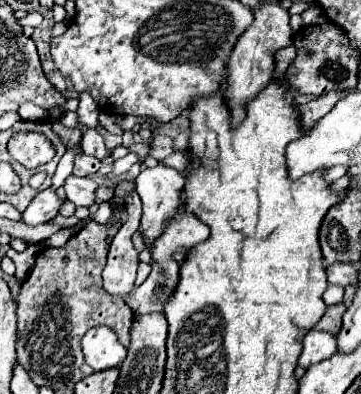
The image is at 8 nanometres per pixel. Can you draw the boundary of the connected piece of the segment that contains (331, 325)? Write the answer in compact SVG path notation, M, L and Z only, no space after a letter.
M337 304L337 306L329 306L327 312L323 314L323 318L315 324L315 330L325 330L331 334L339 334L341 330L341 316L345 314L345 304Z

